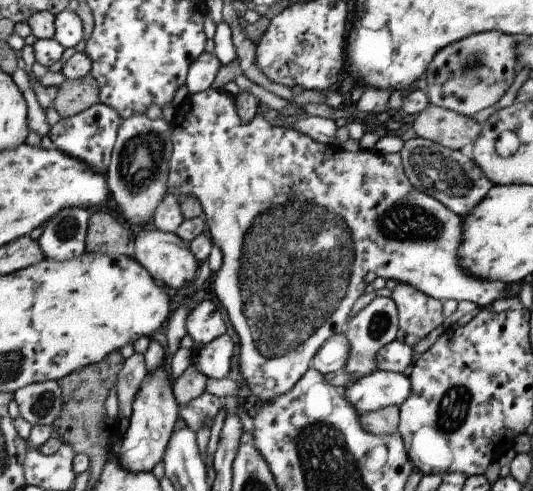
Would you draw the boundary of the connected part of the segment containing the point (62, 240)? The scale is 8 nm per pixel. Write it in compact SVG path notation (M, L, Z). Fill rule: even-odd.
M64 210L40 236L40 250L50 260L62 261L80 256L86 250L86 228L88 212L86 210Z

